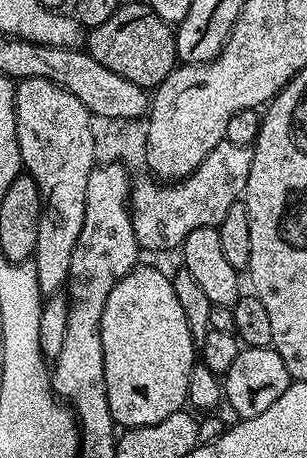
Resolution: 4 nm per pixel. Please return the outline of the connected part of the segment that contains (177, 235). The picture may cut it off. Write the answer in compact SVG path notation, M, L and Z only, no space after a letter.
M223 142L204 157L204 161L187 179L167 185L154 177L135 178L130 189L132 229L141 250L181 248L192 229L217 227L228 209L245 196L248 173L252 169L253 150L244 145Z

